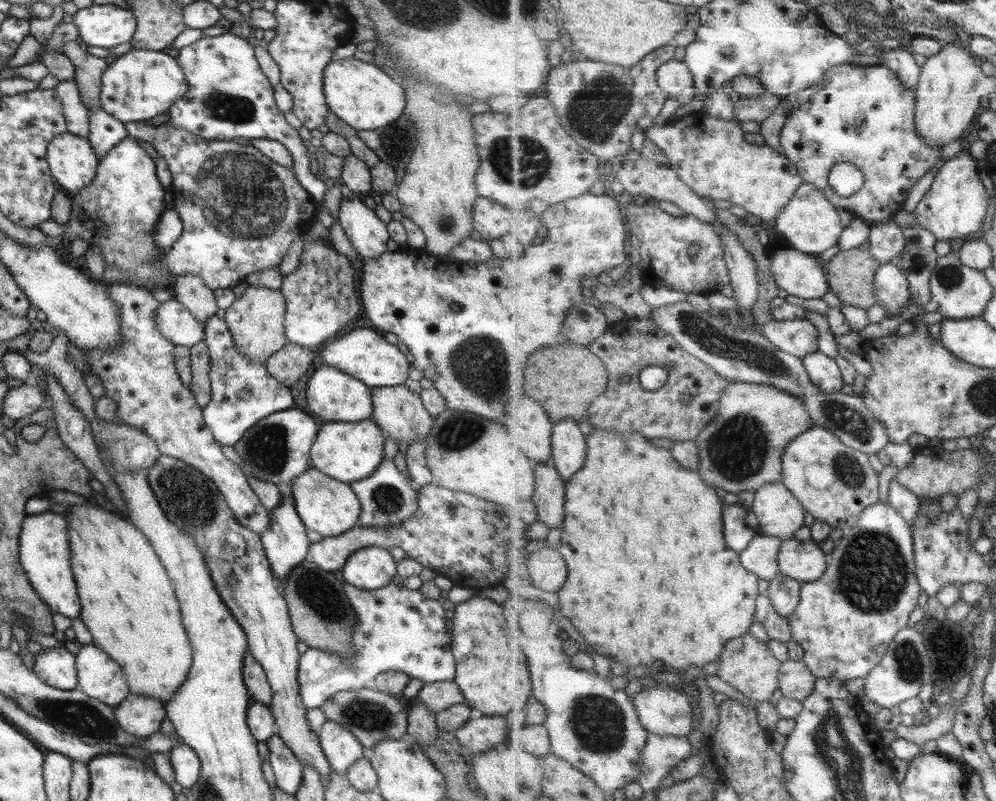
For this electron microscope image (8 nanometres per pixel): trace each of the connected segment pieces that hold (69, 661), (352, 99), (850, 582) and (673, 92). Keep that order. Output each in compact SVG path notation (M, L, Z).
M63 644L43 648L42 651L34 654L30 669L39 680L53 688L59 690L77 688L74 656Z
M354 57L329 61L324 68L322 91L325 104L343 124L356 131L371 131L387 126L403 114L404 89L381 69Z
M880 501L877 504L868 506L861 518L852 529L844 532L842 537L835 543L833 550L828 554L827 570L824 575L815 582L804 583L800 590L800 601L795 608L795 612L788 617L790 625L792 626L793 640L795 640L804 650L803 661L808 665L809 670L813 676L817 678L837 678L845 683L847 680L855 680L855 678L865 679L869 673L884 659L884 654L892 646L896 640L896 636L909 624L909 616L911 612L921 604L922 599L925 598L923 588L920 585L916 573L916 552L914 551L914 534L908 523L908 520L900 513L898 508L895 508L889 501Z
M669 59L656 71L656 80L665 92L682 104L690 103L696 95L696 81L688 64L682 60Z

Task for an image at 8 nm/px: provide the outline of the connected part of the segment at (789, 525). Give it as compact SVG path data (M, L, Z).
M781 481L769 483L755 492L751 508L759 519L761 534L776 536L777 538L793 538L794 534L805 524L805 510L801 501Z

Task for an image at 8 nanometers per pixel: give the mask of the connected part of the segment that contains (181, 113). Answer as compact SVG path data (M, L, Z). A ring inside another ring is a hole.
M228 32L213 37L202 36L199 41L180 48L174 59L183 71L188 87L182 98L174 100L172 106L167 109L169 121L163 123L165 126L181 128L181 130L203 140L231 141L233 138L244 138L279 142L291 155L292 171L297 182L305 189L311 199L316 203L321 203L323 192L327 188L324 185L324 180L322 177L311 173L309 161L312 156L307 152L307 144L302 142L297 134L297 129L293 129L287 124L283 119L283 113L276 107L273 96L274 90L261 73L261 69L259 69L259 65L257 65L253 56L253 46L249 45L246 39L241 39Z

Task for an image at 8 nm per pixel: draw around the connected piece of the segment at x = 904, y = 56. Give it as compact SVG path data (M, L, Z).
M893 46L890 51L883 54L881 63L887 68L893 69L900 76L904 87L916 92L922 73L922 66L915 62L912 51Z

